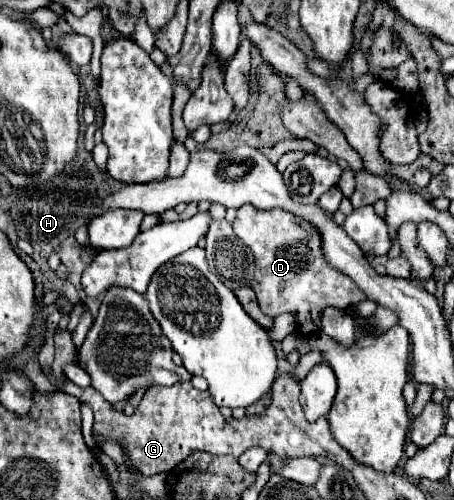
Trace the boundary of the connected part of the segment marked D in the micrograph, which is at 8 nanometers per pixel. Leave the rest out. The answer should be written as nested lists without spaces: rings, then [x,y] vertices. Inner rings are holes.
[[[245,204],[237,210],[233,232],[255,254],[257,270],[251,280],[251,288],[257,294],[261,310],[267,316],[297,312],[297,330],[303,336],[321,330],[321,312],[327,306],[349,308],[365,300],[365,294],[357,290],[355,282],[351,282],[347,274],[341,274],[323,262],[315,230],[311,230],[307,222],[301,222],[293,214],[283,210],[257,210],[255,206]]]

